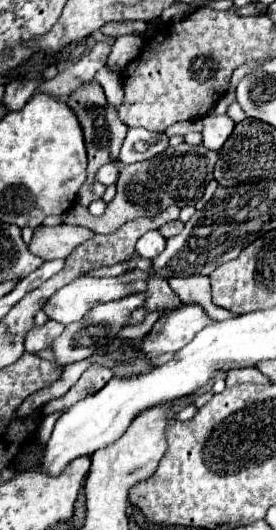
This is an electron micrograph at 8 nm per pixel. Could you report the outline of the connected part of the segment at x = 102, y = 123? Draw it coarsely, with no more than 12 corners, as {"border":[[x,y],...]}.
{"border":[[98,83],[70,95],[88,149],[88,179],[78,203],[90,191],[98,169],[118,159],[128,127]]}

